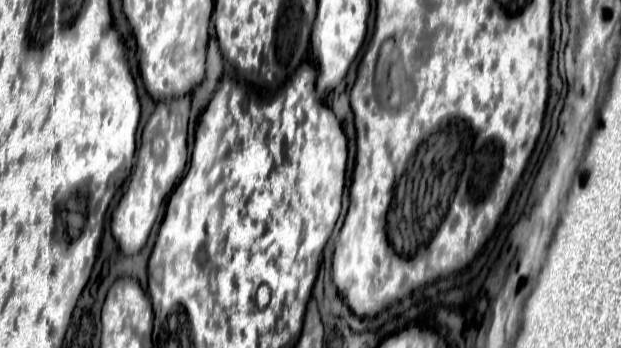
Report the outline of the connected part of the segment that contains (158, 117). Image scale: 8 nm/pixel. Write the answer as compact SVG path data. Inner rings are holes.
M184 95L170 103L166 101L158 103L144 127L136 171L132 173L128 189L124 191L112 215L112 235L124 257L132 257L142 251L154 223L162 215L168 195L178 185L184 173L188 161L188 149L186 149L188 115L190 115L190 97Z

